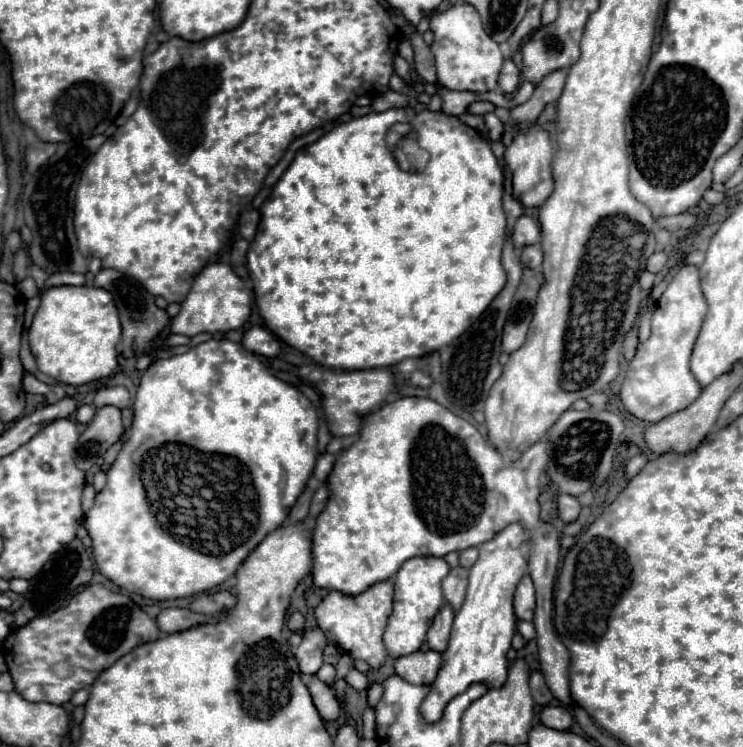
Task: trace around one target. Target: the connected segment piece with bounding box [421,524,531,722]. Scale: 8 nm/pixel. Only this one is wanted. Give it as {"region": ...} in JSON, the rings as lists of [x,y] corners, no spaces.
{"region":[[[521,524],[505,526],[501,532],[497,532],[497,536],[493,536],[493,540],[487,540],[485,544],[479,546],[479,558],[469,570],[469,588],[467,588],[465,602],[459,608],[459,612],[455,614],[449,648],[443,652],[443,666],[433,682],[435,688],[429,692],[429,696],[421,704],[421,714],[427,722],[437,722],[443,716],[445,704],[453,696],[465,692],[465,688],[469,684],[483,682],[487,686],[501,686],[505,682],[505,672],[507,672],[507,664],[509,664],[505,658],[505,652],[511,648],[511,638],[513,638],[515,622],[517,622],[517,618],[513,616],[513,592],[515,592],[515,586],[519,584],[521,576],[527,574],[527,548],[531,548],[529,536]]]}

